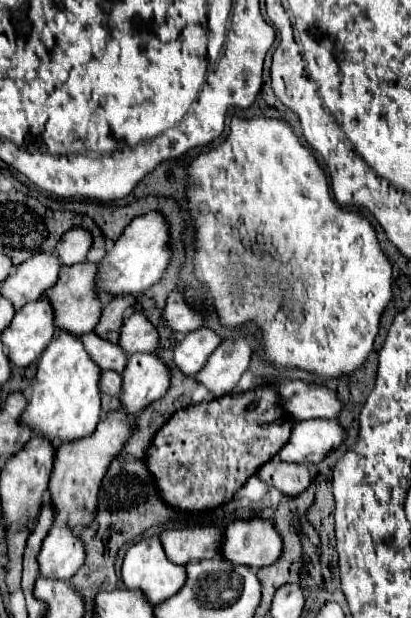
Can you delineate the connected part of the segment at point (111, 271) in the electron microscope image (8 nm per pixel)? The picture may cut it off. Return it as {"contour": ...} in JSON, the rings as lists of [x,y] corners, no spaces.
{"contour":[[[150,210],[138,218],[134,218],[124,234],[116,240],[114,248],[108,250],[104,260],[98,264],[98,292],[108,298],[108,296],[118,296],[118,294],[140,294],[148,290],[152,284],[156,284],[164,270],[168,268],[172,260],[172,244],[170,244],[170,224],[168,220],[156,212]]]}

